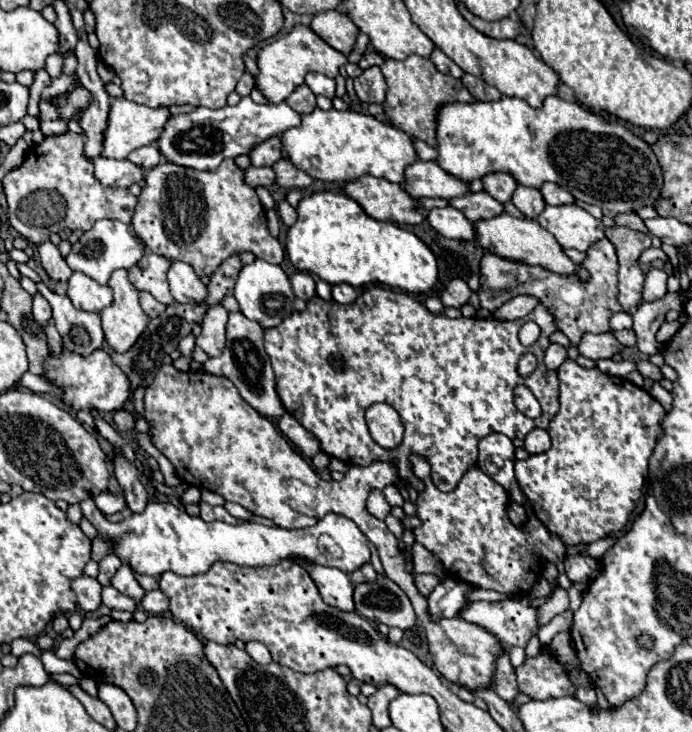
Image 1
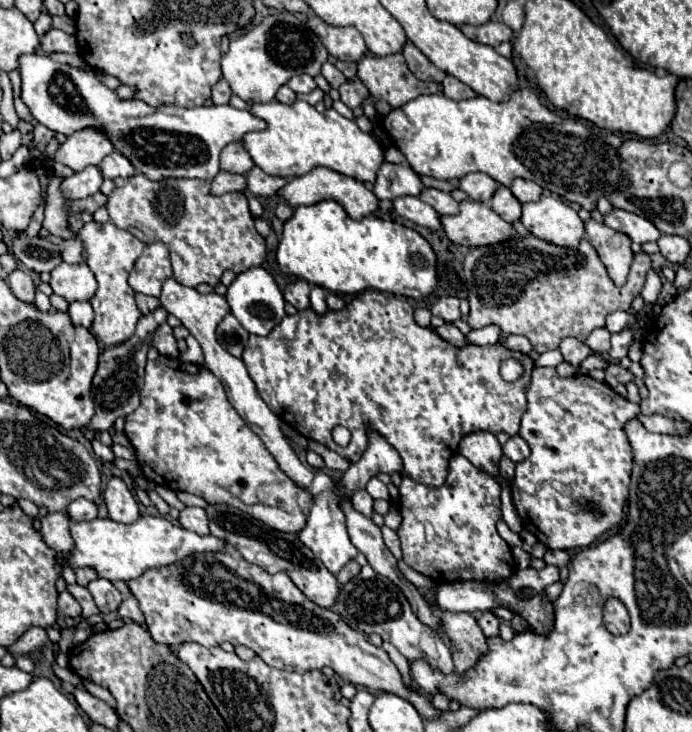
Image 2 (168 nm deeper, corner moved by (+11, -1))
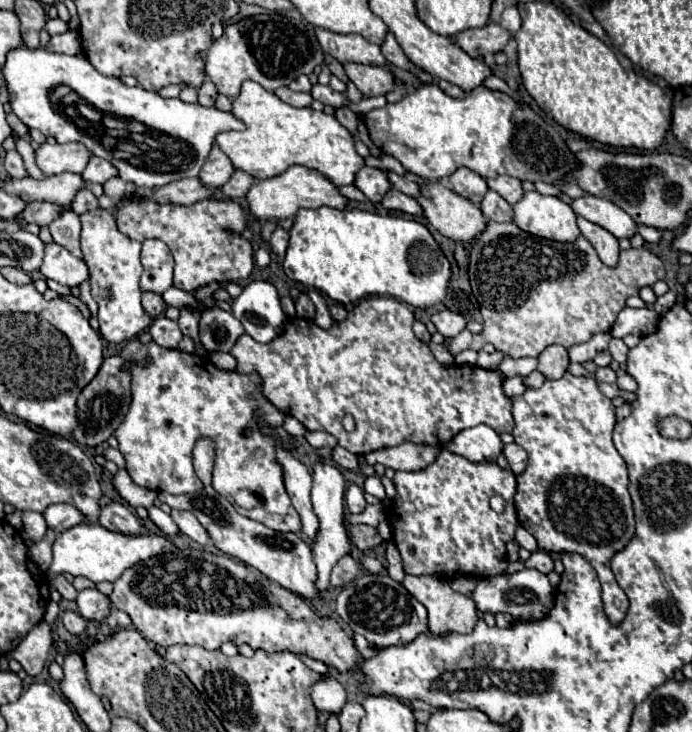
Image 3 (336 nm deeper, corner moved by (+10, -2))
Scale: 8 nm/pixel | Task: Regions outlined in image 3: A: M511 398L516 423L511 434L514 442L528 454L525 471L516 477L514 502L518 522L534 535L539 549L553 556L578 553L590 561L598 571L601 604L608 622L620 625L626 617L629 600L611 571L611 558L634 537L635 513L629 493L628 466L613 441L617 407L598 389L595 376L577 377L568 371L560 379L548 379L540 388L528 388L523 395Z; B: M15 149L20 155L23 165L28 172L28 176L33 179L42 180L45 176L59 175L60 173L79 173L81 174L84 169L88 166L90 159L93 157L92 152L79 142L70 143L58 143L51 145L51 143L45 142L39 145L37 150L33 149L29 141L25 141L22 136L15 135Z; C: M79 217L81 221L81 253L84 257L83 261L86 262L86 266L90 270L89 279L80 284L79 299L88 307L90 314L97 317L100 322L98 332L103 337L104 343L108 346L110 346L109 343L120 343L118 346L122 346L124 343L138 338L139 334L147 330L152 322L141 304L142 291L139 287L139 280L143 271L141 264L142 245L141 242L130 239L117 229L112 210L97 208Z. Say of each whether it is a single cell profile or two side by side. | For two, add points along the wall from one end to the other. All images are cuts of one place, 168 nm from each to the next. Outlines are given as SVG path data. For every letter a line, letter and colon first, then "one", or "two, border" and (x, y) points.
A: one
B: two, border (35, 150), (35, 163), (45, 175)
C: two, border (89, 279), (90, 294), (97, 305), (97, 316)

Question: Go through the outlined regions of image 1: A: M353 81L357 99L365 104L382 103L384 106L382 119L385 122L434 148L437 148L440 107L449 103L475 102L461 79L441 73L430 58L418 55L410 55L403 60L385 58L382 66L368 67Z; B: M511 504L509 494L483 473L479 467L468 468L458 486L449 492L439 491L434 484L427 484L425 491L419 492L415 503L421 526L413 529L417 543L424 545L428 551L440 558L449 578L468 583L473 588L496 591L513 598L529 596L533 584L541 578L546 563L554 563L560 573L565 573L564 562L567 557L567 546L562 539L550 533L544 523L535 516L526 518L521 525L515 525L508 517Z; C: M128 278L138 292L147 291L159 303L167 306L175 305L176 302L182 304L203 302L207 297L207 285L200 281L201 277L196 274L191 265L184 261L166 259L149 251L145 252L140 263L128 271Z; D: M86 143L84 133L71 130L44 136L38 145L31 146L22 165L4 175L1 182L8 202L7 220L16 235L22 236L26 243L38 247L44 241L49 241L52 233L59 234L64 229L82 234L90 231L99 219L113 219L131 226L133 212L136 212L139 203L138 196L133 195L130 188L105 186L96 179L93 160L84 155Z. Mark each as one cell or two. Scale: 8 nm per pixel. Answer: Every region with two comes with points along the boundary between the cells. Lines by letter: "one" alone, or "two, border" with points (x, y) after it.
A: two, border (380, 66), (379, 69), (386, 84), (383, 103)
B: one
C: two, border (171, 260), (166, 271), (166, 280), (169, 293), (177, 301)
D: one

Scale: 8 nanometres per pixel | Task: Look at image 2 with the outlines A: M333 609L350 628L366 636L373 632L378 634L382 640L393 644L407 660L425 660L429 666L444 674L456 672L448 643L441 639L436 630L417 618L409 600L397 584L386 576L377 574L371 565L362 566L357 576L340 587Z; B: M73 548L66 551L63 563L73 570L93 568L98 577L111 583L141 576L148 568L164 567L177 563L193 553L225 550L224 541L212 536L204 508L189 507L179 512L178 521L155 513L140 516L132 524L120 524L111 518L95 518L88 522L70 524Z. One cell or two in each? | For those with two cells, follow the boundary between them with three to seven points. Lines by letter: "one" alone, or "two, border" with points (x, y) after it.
A: one
B: two, border (176, 522), (200, 535), (209, 533)

